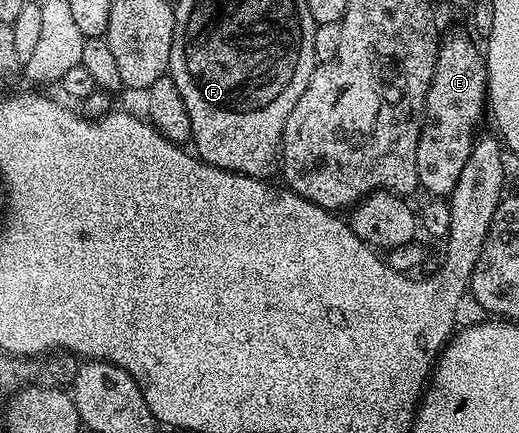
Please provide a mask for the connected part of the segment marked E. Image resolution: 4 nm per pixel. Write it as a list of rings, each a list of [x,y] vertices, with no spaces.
[[[452,36],[441,43],[434,78],[424,103],[424,125],[418,138],[416,169],[419,187],[425,188],[432,198],[451,197],[454,186],[470,150],[475,146],[481,131],[480,119],[486,116],[488,103],[488,66],[483,51],[476,49],[477,41],[464,36]]]

